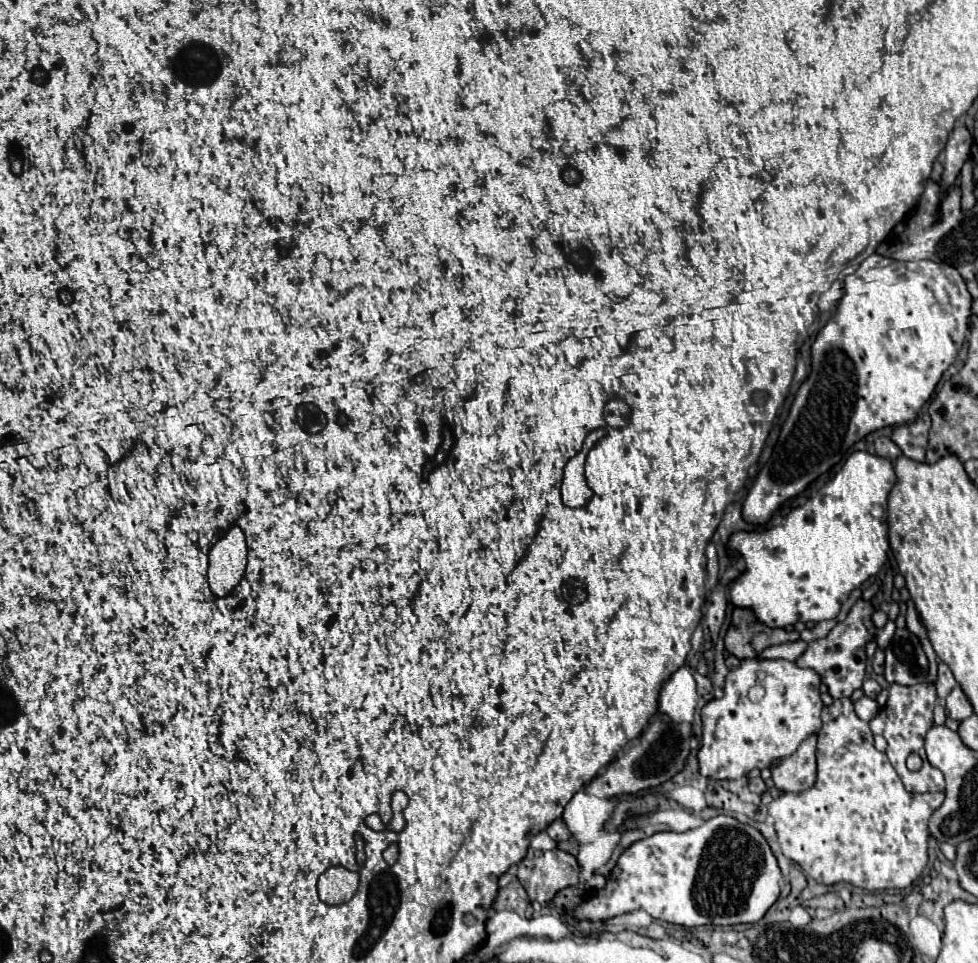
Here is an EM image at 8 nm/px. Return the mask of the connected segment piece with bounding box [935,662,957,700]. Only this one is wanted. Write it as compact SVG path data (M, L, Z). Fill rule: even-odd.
M939 664L939 676L937 676L937 682L935 682L935 686L937 686L937 696L939 696L939 700L945 700L945 696L953 690L953 686L955 686L957 682L955 682L955 676L953 676L953 672L949 670L949 666L947 664Z

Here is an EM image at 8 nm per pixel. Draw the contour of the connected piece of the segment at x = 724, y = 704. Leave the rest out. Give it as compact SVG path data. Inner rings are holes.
M753 658L745 660L737 670L731 670L725 688L723 698L711 700L701 710L703 718L703 746L699 750L699 770L703 776L711 780L737 780L741 776L747 776L753 768L769 768L771 760L787 758L791 756L797 746L809 736L819 732L821 728L821 710L823 702L819 698L819 684L821 678L811 668L799 668L795 662L789 660L763 660ZM757 672L763 672L765 678L761 680L763 686L763 698L753 702L749 700L749 690L757 684Z

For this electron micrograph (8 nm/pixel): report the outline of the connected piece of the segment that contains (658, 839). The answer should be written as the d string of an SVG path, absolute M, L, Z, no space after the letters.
M721 814L721 816L715 816L715 818L711 818L711 820L705 820L699 828L687 830L687 832L683 832L683 834L677 834L677 832L657 832L657 834L645 838L645 840L639 840L639 842L631 844L631 846L629 846L629 848L619 856L617 866L611 870L611 874L609 874L609 878L607 878L607 886L601 888L601 890L597 890L597 892L593 892L589 898L585 898L585 900L583 900L583 902L573 910L573 914L575 914L575 918L579 918L579 920L603 922L603 920L607 920L607 918L611 918L611 916L621 916L621 914L627 914L627 912L631 912L631 910L643 908L645 912L649 912L649 914L651 914L653 918L657 918L657 920L673 922L673 924L687 926L687 928L693 928L693 926L705 926L705 924L713 924L713 926L751 924L751 922L759 922L759 920L763 918L763 914L771 908L771 904L779 898L779 892L781 892L779 882L781 882L781 878L783 878L783 876L781 876L779 866L777 866L777 860L775 860L775 856L773 856L769 844L765 842L763 834L761 834L759 830L751 828L749 824L741 824L741 822L737 822L735 818Z

